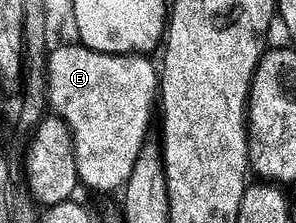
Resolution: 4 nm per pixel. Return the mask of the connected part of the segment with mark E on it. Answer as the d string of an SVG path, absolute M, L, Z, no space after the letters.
M72 42L68 48L61 48L55 46L51 48L46 64L46 77L47 77L47 94L48 102L50 104L50 111L58 116L60 120L67 123L67 129L71 131L71 141L75 147L75 161L77 162L77 174L79 175L80 185L84 189L92 188L95 192L115 192L127 187L129 178L133 174L133 166L137 166L137 158L140 151L143 149L145 141L148 139L147 126L151 122L151 110L153 104L157 102L157 97L161 92L161 76L155 68L150 64L148 57L143 54L136 54L133 56L110 56L104 52L94 52L91 48L85 48L78 42Z

